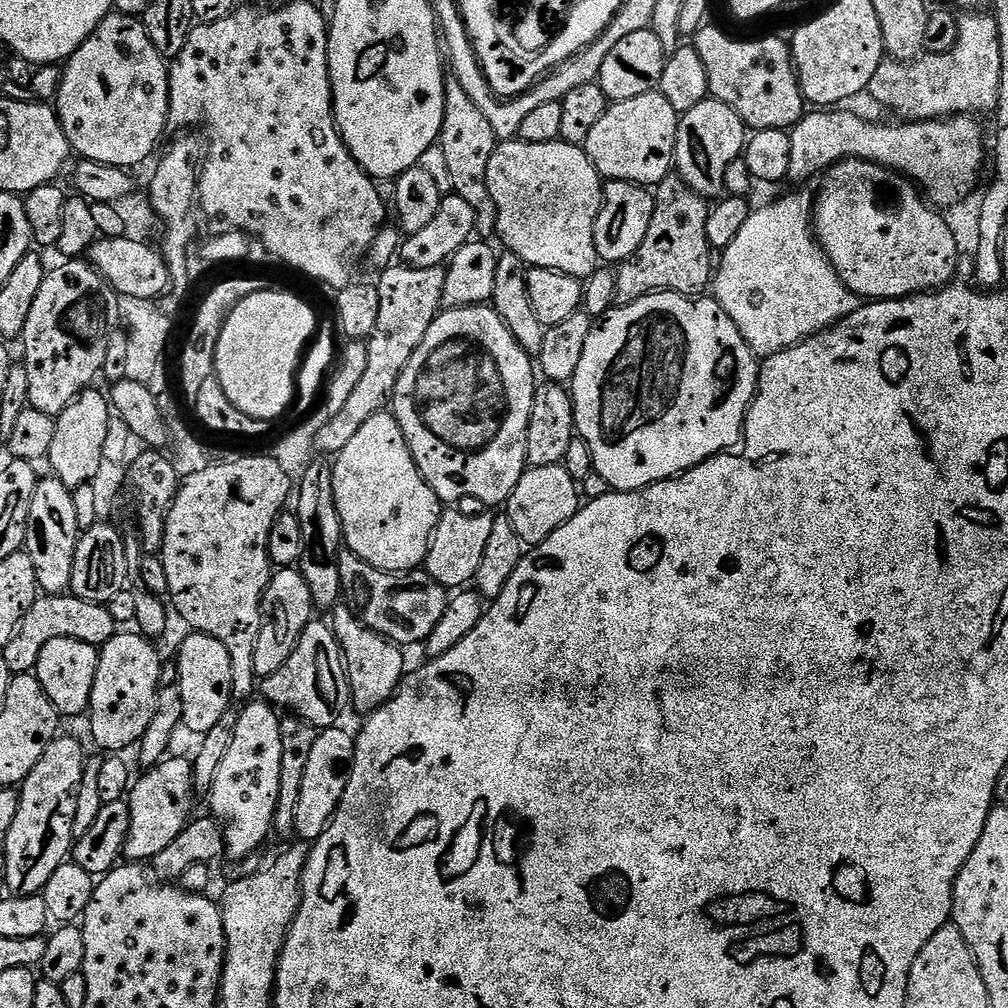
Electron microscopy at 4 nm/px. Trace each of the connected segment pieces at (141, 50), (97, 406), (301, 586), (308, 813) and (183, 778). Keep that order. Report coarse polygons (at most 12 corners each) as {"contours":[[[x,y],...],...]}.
{"contours":[[[113,11],[63,65],[77,157],[135,169],[168,123],[164,57]],[[85,390],[55,417],[46,457],[69,489],[105,467],[110,400]],[[295,567],[268,579],[254,642],[263,678],[286,666],[314,619]],[[325,728],[302,770],[295,835],[315,842],[348,785],[356,741]],[[192,760],[149,767],[126,796],[126,856],[152,862],[192,812]]]}

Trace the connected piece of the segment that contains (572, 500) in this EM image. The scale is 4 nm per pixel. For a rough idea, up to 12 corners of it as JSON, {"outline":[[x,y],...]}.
{"outline":[[555,464],[524,471],[506,501],[521,544],[535,546],[581,507]]}

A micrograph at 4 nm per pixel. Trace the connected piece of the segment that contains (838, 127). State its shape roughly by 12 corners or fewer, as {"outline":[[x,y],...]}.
{"outline":[[812,110],[792,125],[789,181],[840,160],[907,176],[937,209],[984,164],[975,115],[867,124]]}

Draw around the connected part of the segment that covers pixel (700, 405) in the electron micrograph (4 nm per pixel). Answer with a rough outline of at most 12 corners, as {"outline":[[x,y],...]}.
{"outline":[[714,298],[593,323],[570,381],[609,489],[735,449],[760,364]]}

